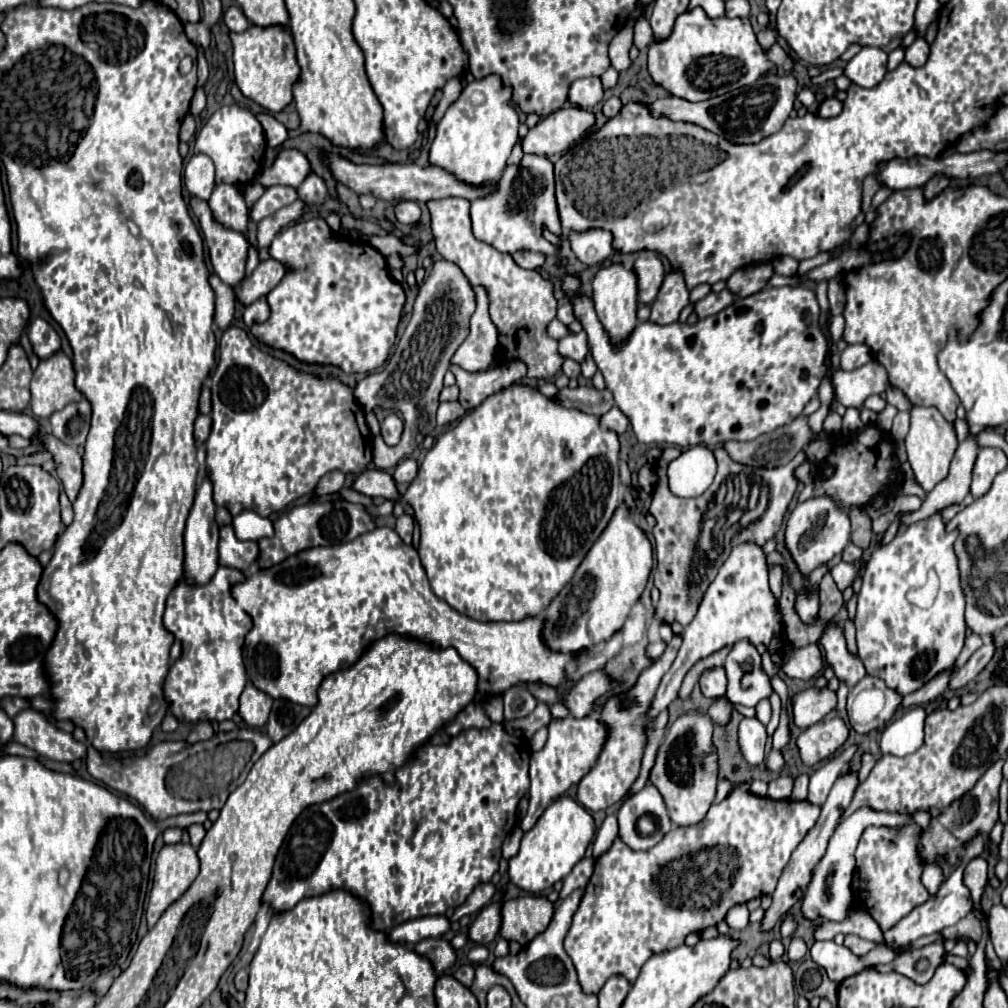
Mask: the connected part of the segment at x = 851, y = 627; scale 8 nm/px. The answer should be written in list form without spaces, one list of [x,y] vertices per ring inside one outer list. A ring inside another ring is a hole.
[[[850,619],[844,624],[844,635],[846,638],[847,648],[850,653],[857,655],[857,644],[856,644],[856,629],[855,624]]]

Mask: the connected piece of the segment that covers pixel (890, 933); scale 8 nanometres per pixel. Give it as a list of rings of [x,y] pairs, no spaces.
[[[958,866],[954,870],[954,874],[940,886],[940,890],[934,896],[930,896],[924,904],[916,906],[908,916],[904,916],[898,924],[894,924],[890,930],[884,932],[884,946],[886,948],[900,948],[900,946],[906,946],[906,944],[914,942],[920,936],[940,932],[948,926],[954,926],[960,918],[970,914],[970,910],[972,910],[972,898],[970,898],[968,888],[962,882],[962,866]]]

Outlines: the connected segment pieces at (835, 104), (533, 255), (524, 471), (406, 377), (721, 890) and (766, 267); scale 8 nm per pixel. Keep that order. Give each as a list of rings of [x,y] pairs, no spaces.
[[[836,98],[824,100],[824,102],[820,104],[820,110],[818,110],[818,114],[820,114],[822,118],[832,118],[832,116],[838,116],[840,112],[842,112],[842,102],[836,100]]]
[[[516,252],[512,254],[516,264],[522,266],[522,268],[530,268],[530,270],[536,270],[536,268],[542,268],[546,256],[544,254],[538,254],[538,252]]]
[[[514,384],[514,386],[510,386],[510,388],[504,388],[504,390],[500,390],[500,392],[496,392],[496,394],[492,394],[490,398],[486,398],[478,408],[474,408],[472,412],[468,412],[452,430],[448,430],[448,432],[444,432],[438,440],[436,440],[436,444],[430,448],[430,452],[426,454],[426,458],[424,458],[424,462],[420,464],[420,470],[418,470],[418,476],[414,478],[414,482],[410,484],[410,488],[408,488],[408,492],[402,496],[402,500],[385,500],[379,506],[367,506],[366,510],[373,517],[379,516],[387,516],[391,515],[394,506],[399,504],[410,504],[412,508],[414,508],[414,512],[416,512],[416,520],[418,520],[418,526],[420,526],[420,546],[418,546],[418,554],[420,554],[420,560],[422,560],[422,566],[424,566],[424,570],[426,570],[426,574],[430,576],[430,586],[432,586],[432,590],[434,590],[434,594],[438,596],[438,598],[442,598],[442,600],[446,600],[454,610],[458,610],[460,614],[464,614],[464,616],[470,616],[470,618],[474,618],[474,620],[478,620],[478,622],[520,622],[520,620],[524,620],[524,618],[528,618],[528,616],[542,616],[544,614],[544,610],[548,608],[548,604],[552,602],[552,598],[556,598],[558,596],[558,592],[572,580],[572,576],[574,576],[574,572],[576,572],[576,568],[580,566],[580,562],[584,560],[584,556],[588,554],[588,550],[592,548],[592,544],[600,538],[600,534],[604,532],[604,528],[608,526],[608,522],[610,522],[610,518],[612,518],[612,514],[614,514],[614,510],[618,508],[618,504],[620,504],[620,476],[618,476],[618,450],[620,450],[620,444],[618,444],[618,436],[614,434],[614,432],[610,432],[610,430],[600,430],[600,424],[598,424],[598,416],[590,416],[590,414],[584,414],[584,412],[580,412],[580,410],[570,410],[570,408],[564,408],[562,404],[556,404],[554,400],[550,400],[550,398],[546,398],[546,396],[542,396],[540,392],[536,392],[534,388],[528,388],[528,386],[520,386],[520,384]]]
[[[448,260],[432,262],[432,270],[422,282],[412,318],[386,366],[366,376],[354,388],[354,398],[366,410],[366,400],[378,400],[380,406],[402,412],[404,434],[396,446],[372,448],[374,464],[380,470],[394,468],[402,458],[410,456],[418,444],[434,430],[438,396],[442,390],[442,378],[450,366],[450,358],[470,332],[470,316],[476,310],[476,294],[464,276],[464,272]]]
[[[736,788],[722,802],[714,802],[704,820],[692,826],[678,826],[670,830],[650,850],[636,852],[628,848],[618,836],[610,850],[596,858],[594,874],[584,888],[582,902],[572,918],[570,932],[564,938],[564,948],[568,946],[566,952],[576,966],[580,986],[588,994],[596,994],[612,974],[622,974],[634,982],[642,964],[650,956],[664,950],[674,950],[684,944],[688,934],[698,934],[708,926],[716,926],[724,920],[732,906],[772,894],[784,866],[790,860],[790,854],[814,828],[818,816],[820,808],[808,802],[772,800]]]
[[[766,262],[752,264],[752,266],[748,266],[748,270],[736,270],[728,278],[728,288],[732,288],[732,292],[736,292],[736,296],[746,298],[746,296],[762,290],[772,274],[774,274],[774,270],[770,264],[766,264]]]

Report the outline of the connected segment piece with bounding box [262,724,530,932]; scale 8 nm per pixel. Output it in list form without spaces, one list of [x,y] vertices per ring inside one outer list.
[[[492,724],[490,728],[470,728],[464,730],[460,736],[452,738],[450,744],[446,746],[434,746],[434,744],[426,744],[424,748],[420,748],[416,752],[416,758],[412,758],[408,764],[404,764],[398,772],[396,772],[396,784],[386,784],[382,778],[378,776],[370,776],[366,778],[356,790],[346,792],[336,796],[334,800],[328,800],[324,804],[314,804],[310,808],[306,808],[292,824],[284,844],[280,846],[278,854],[276,854],[276,862],[272,868],[272,880],[262,896],[262,902],[270,906],[270,910],[274,914],[282,914],[292,910],[300,900],[310,898],[310,896],[320,896],[330,892],[332,888],[340,888],[346,890],[350,894],[354,894],[356,898],[360,898],[362,902],[368,904],[370,908],[370,928],[372,930],[390,930],[402,922],[414,920],[414,918],[422,918],[422,916],[442,916],[448,908],[458,908],[464,904],[464,900],[468,898],[468,894],[482,882],[490,882],[492,874],[498,870],[498,860],[500,856],[500,846],[504,842],[504,838],[514,830],[516,826],[516,806],[520,802],[520,798],[528,792],[530,784],[528,784],[528,760],[530,760],[530,746],[524,738],[512,738],[510,734],[504,732],[504,728],[500,724]]]

